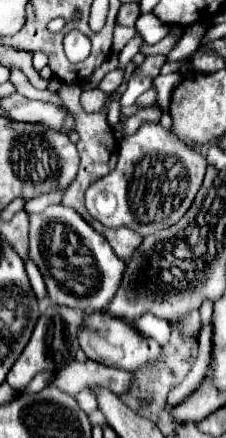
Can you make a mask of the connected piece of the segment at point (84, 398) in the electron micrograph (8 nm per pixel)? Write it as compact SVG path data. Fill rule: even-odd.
M89 389L81 391L81 393L79 393L75 399L77 399L79 407L81 407L85 413L93 413L93 411L97 409L97 401L95 401L95 397L93 397L93 393L91 393Z

